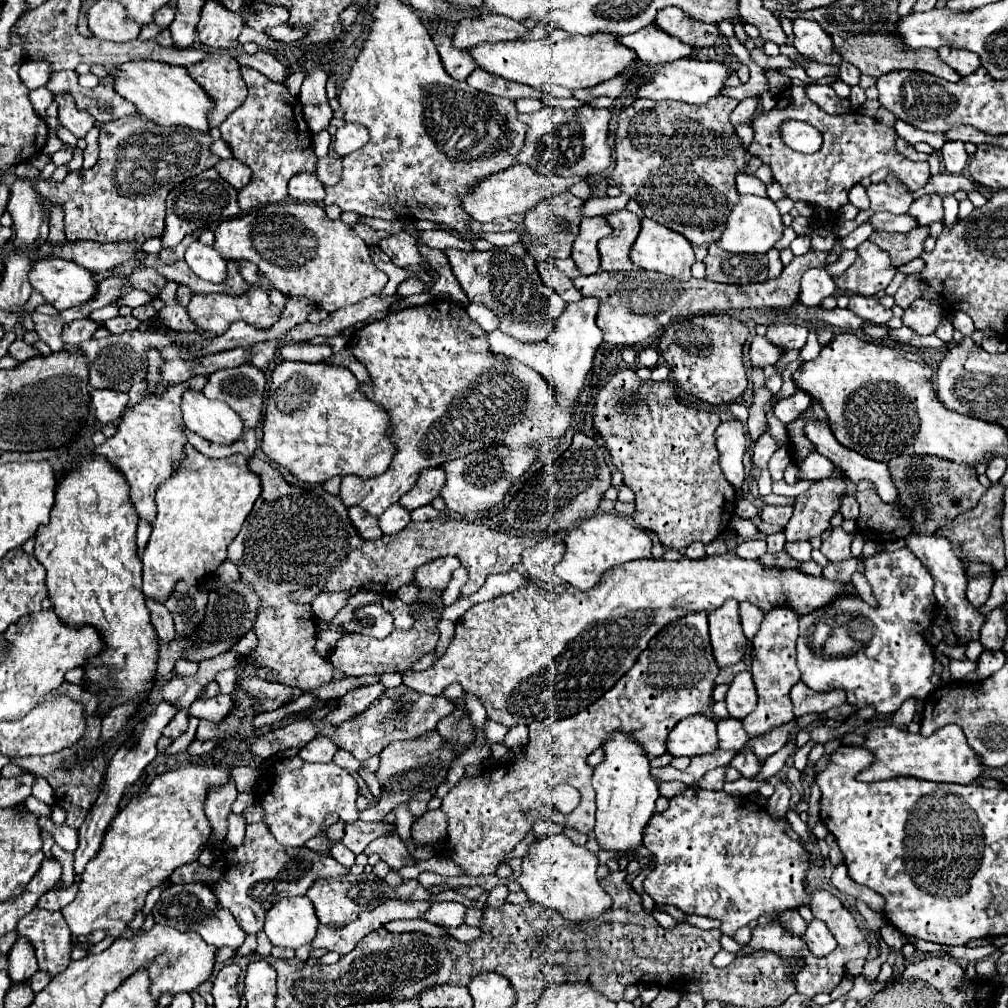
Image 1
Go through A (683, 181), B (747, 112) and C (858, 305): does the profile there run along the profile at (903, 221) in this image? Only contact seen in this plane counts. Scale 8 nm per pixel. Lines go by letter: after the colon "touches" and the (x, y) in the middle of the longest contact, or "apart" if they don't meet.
A: apart
B: apart
C: apart

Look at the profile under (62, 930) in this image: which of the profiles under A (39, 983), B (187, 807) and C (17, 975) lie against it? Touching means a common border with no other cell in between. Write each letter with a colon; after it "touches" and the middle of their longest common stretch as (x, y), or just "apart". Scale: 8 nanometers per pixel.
A: touches (46, 972)
B: touches (66, 922)
C: touches (33, 950)

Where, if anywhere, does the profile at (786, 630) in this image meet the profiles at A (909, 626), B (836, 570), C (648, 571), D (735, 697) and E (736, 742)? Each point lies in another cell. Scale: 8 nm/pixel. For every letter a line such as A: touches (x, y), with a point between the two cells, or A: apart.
A: touches (799, 672)
B: apart
C: touches (784, 607)
D: touches (755, 694)
E: touches (744, 730)

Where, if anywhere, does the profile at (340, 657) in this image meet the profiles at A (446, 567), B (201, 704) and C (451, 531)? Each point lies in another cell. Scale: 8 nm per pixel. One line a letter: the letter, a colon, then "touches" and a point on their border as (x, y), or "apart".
A: touches (431, 588)
B: apart
C: touches (331, 664)

